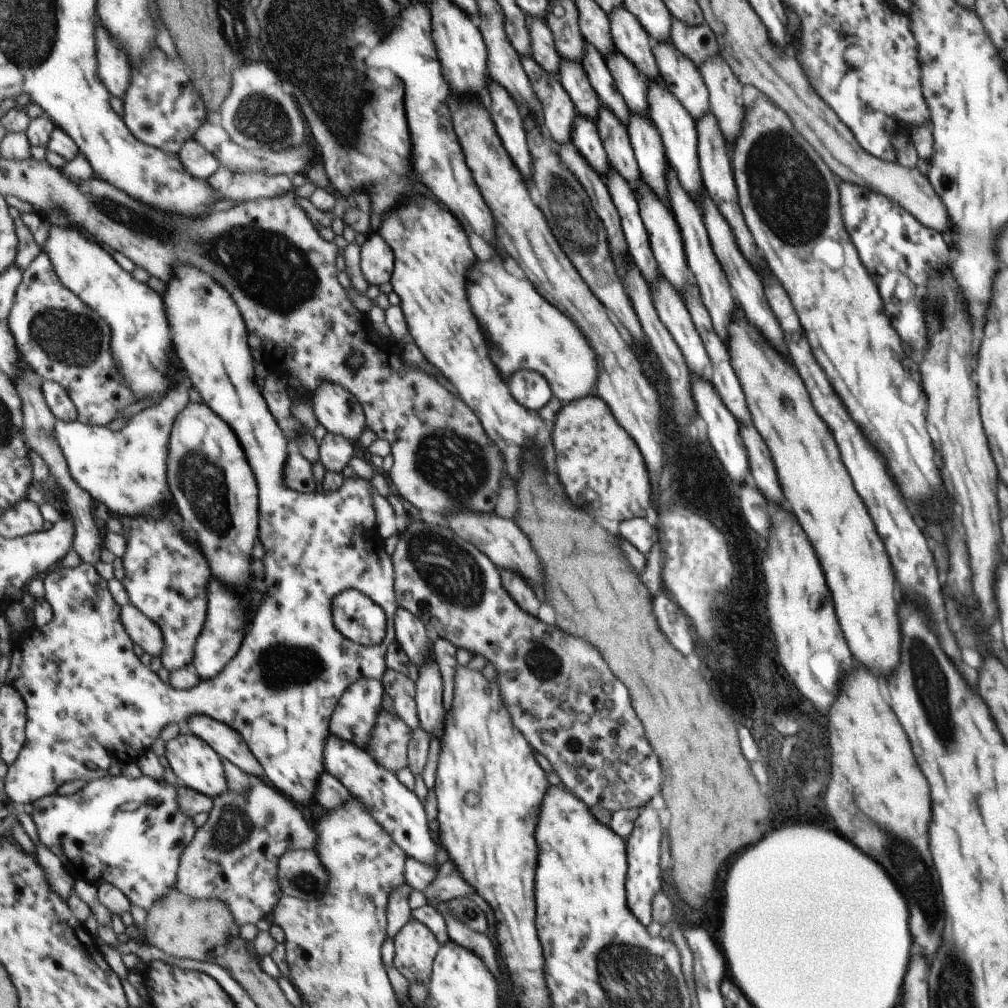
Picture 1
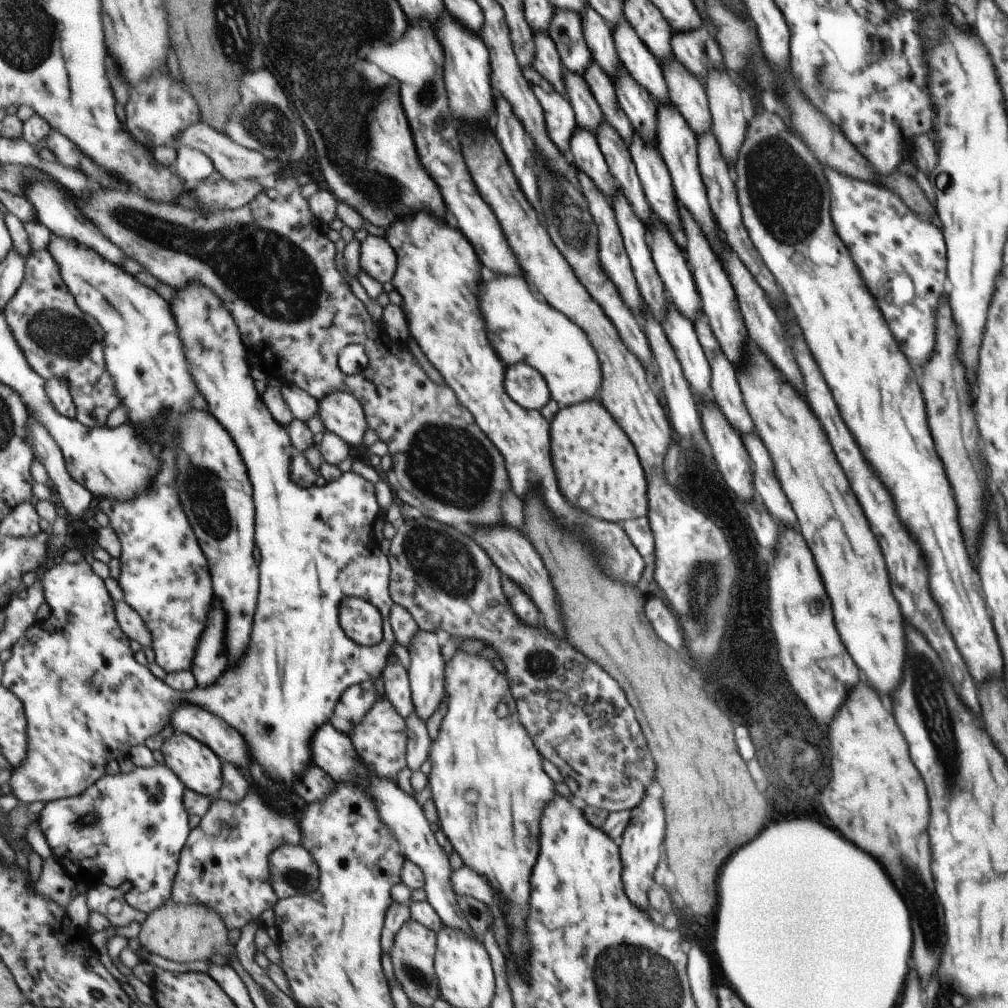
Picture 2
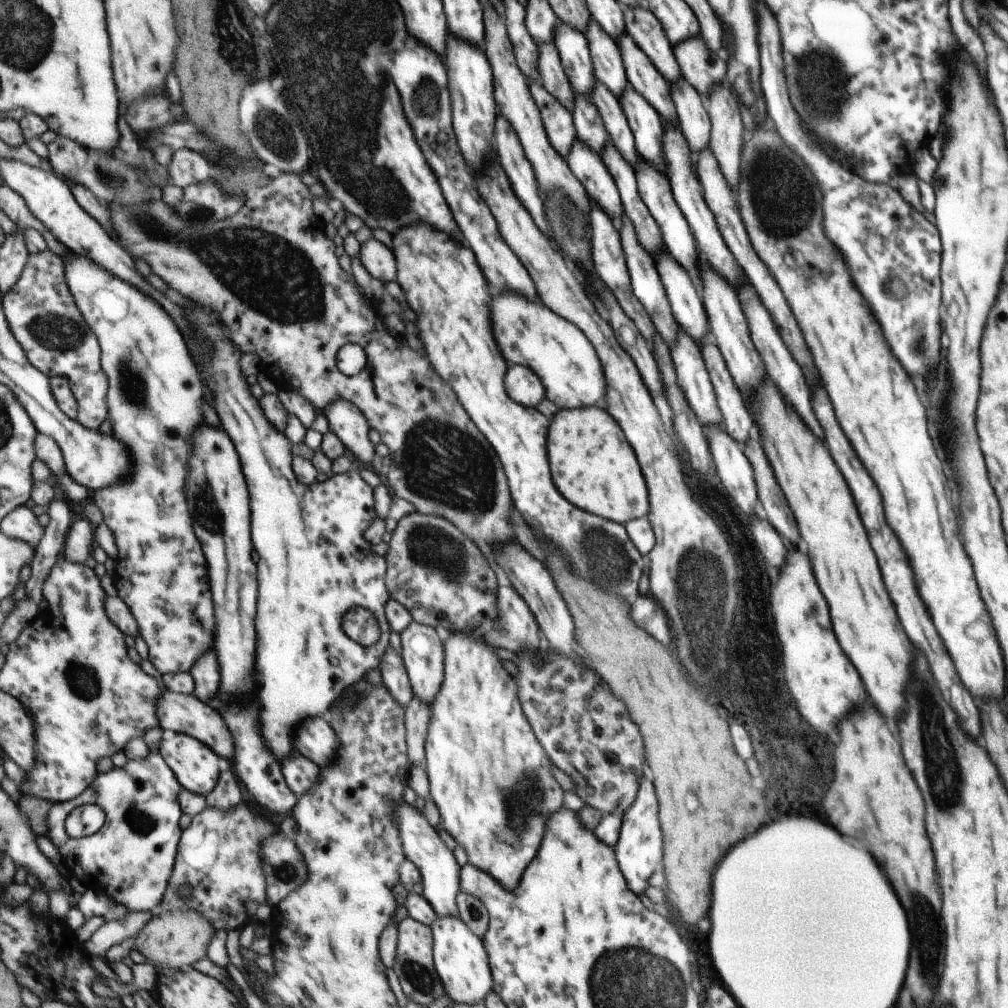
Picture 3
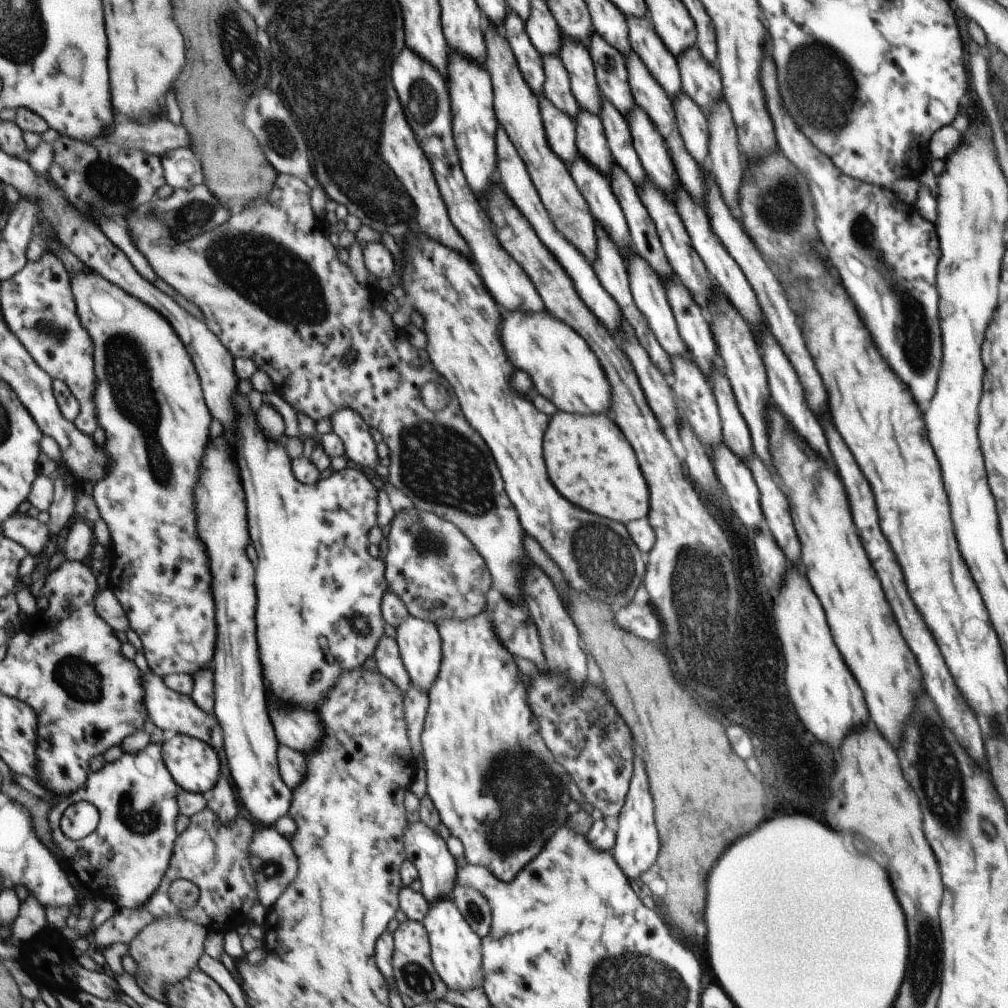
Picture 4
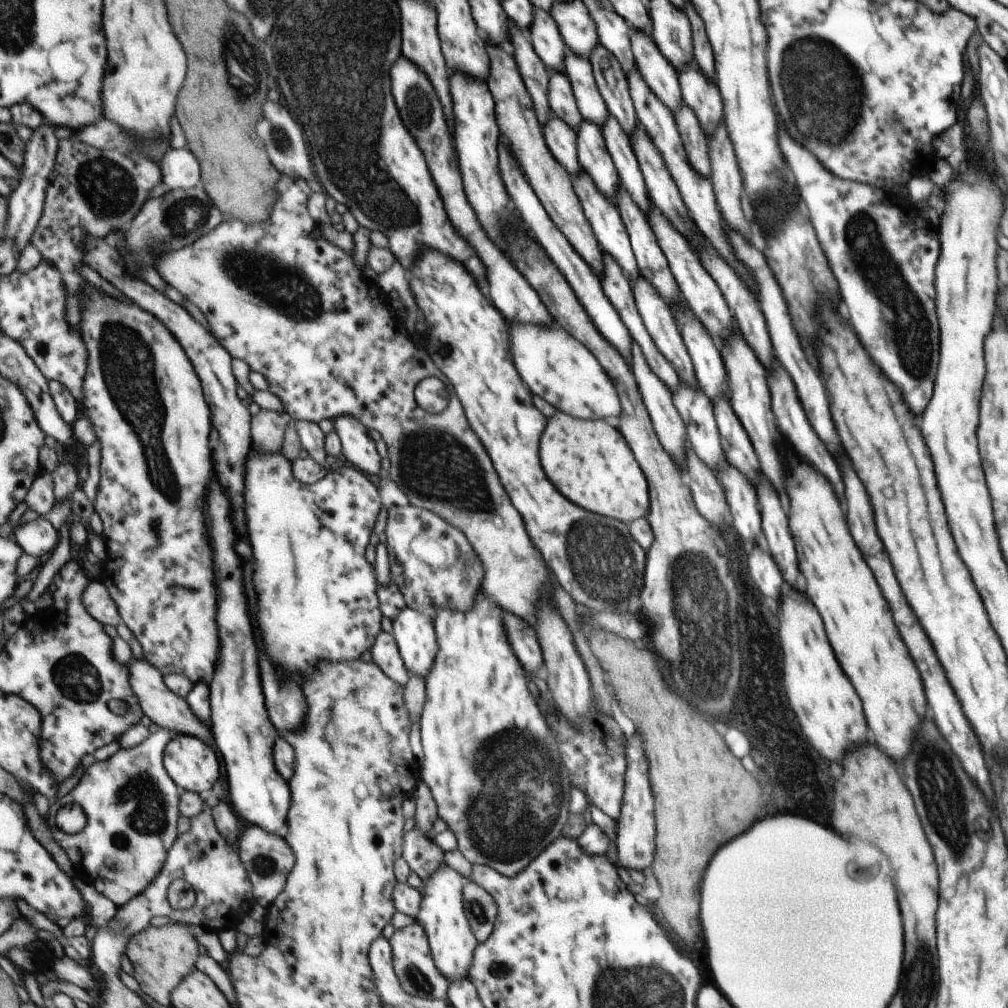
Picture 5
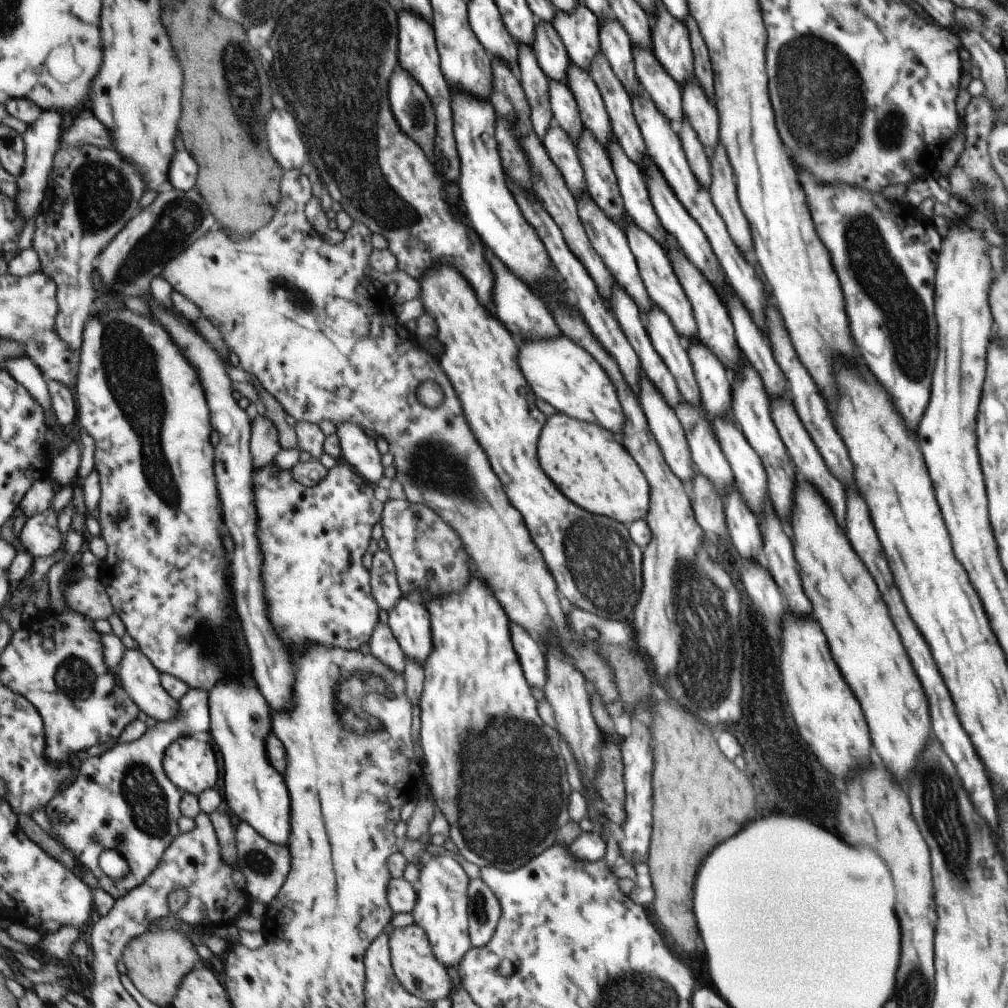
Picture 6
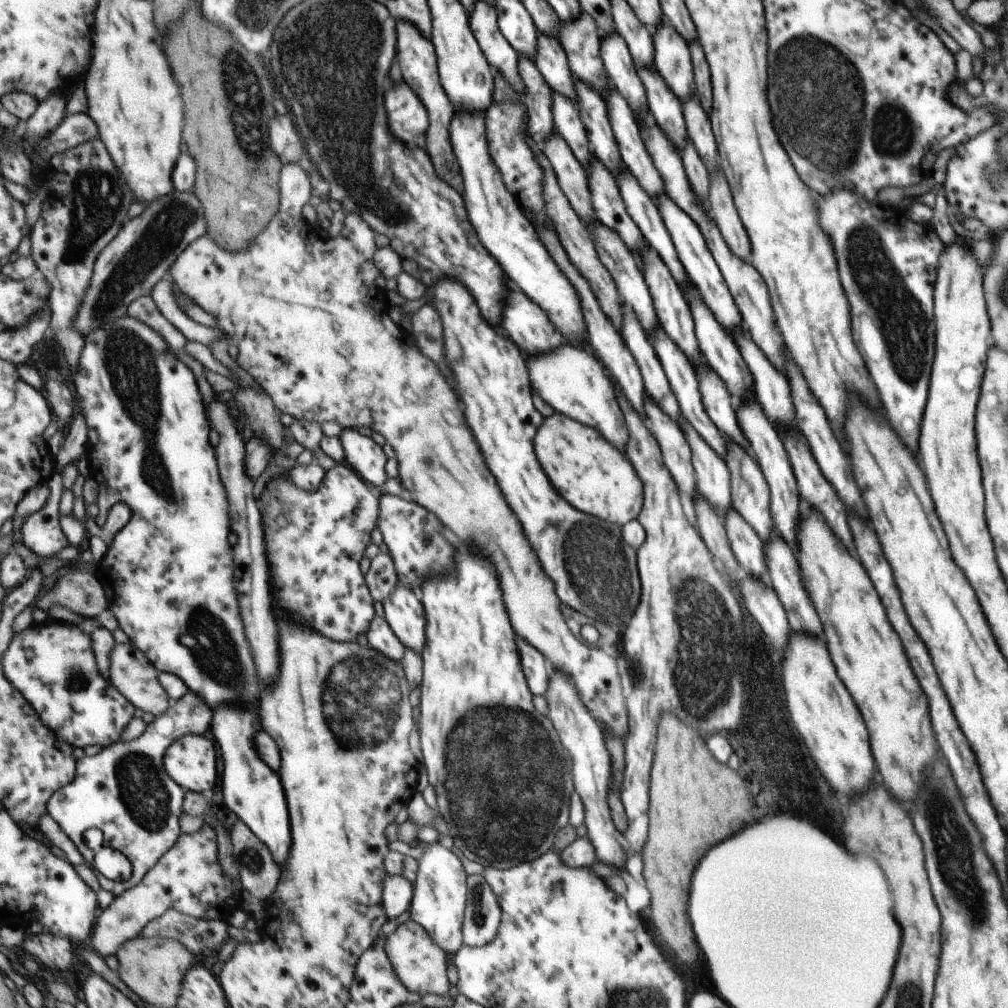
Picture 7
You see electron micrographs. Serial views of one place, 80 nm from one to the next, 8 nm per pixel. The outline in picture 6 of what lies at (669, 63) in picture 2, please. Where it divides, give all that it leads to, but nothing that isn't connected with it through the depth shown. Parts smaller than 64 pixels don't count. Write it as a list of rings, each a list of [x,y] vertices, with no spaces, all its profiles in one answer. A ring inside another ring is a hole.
[[[685,115],[682,116],[682,121],[676,131],[679,134],[680,142],[683,144],[683,150],[692,173],[707,189],[711,180],[708,158],[704,153],[703,145],[697,138],[697,133]]]

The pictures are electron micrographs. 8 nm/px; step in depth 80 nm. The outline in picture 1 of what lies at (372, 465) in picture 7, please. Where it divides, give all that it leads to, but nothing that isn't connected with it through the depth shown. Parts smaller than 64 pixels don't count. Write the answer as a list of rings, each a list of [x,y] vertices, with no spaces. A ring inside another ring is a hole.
[[[325,381],[312,394],[311,400],[318,421],[329,433],[345,435],[355,442],[368,428],[360,399],[340,384]]]

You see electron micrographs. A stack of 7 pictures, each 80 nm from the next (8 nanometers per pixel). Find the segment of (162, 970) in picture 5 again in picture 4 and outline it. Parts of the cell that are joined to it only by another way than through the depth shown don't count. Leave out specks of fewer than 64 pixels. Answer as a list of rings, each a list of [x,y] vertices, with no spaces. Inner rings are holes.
[[[180,915],[155,918],[129,943],[128,953],[137,964],[134,977],[138,986],[151,998],[167,1005],[166,986],[182,981],[197,968],[201,956],[205,954],[208,933],[208,928],[201,923]]]

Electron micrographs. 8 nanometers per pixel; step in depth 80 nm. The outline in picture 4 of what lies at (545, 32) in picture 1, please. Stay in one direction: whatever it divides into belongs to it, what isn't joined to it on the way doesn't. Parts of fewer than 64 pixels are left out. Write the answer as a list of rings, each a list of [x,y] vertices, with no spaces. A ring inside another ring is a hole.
[[[543,55],[541,58],[544,72],[542,92],[555,108],[574,120],[579,106],[571,94],[568,76],[560,58],[558,55]]]

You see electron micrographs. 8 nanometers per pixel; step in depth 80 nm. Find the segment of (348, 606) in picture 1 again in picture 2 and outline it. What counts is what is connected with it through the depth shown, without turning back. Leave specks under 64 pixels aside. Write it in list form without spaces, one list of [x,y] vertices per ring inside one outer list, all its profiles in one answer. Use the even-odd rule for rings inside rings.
[[[345,597],[340,608],[340,623],[356,643],[372,647],[384,639],[381,609],[363,597]]]

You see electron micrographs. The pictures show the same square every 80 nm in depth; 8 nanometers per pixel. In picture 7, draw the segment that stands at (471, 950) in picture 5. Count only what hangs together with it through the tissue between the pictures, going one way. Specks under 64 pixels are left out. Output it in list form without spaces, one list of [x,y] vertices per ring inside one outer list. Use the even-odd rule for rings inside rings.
[[[439,841],[425,844],[425,847],[413,882],[414,899],[409,910],[411,920],[424,926],[447,954],[455,956],[465,947],[463,929],[468,905],[468,875],[457,852],[449,850]]]

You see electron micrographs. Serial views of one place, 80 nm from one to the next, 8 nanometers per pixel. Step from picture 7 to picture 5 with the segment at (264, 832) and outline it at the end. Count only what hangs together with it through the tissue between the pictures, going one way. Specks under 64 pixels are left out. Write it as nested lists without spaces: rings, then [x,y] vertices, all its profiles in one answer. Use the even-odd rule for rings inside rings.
[[[215,478],[212,482],[213,490],[209,490],[209,536],[213,538],[213,554],[217,554],[217,580],[221,586],[221,614],[219,614],[219,626],[221,626],[221,642],[225,642],[225,650],[221,650],[221,666],[217,666],[217,680],[213,680],[212,704],[212,729],[215,735],[215,743],[222,754],[229,780],[229,798],[233,808],[241,818],[249,820],[251,824],[257,824],[265,830],[279,832],[287,824],[289,808],[291,808],[291,788],[283,780],[283,776],[275,768],[273,750],[277,742],[277,730],[275,724],[269,718],[263,686],[261,686],[261,670],[259,670],[259,646],[255,640],[255,628],[251,620],[249,610],[249,596],[245,592],[245,570],[241,556],[235,550],[235,544],[239,540],[239,532],[235,528],[235,522],[231,518],[231,498],[227,496],[225,488]]]

